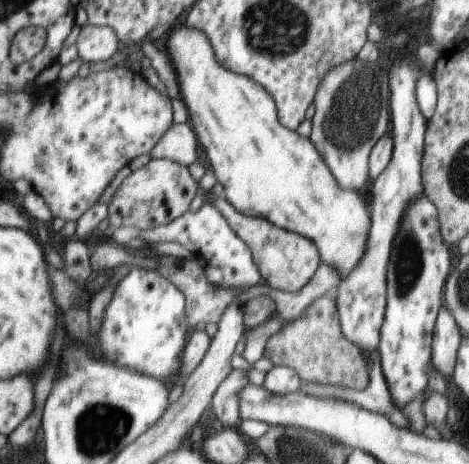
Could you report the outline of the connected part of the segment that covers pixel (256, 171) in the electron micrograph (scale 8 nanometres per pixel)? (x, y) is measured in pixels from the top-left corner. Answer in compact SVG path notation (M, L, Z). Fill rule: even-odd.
M182 23L182 25L184 25L184 27L178 27L178 29L174 29L172 33L167 34L166 41L168 41L168 43L166 43L166 45L168 45L168 53L170 53L172 61L174 61L174 63L172 63L172 65L174 65L174 71L176 71L176 75L180 73L178 77L180 77L180 81L182 81L182 93L184 93L181 100L184 101L186 109L190 109L190 111L188 111L188 121L191 125L194 125L194 133L196 133L200 145L202 145L208 159L210 159L210 165L212 165L212 169L214 169L213 172L216 175L217 181L220 182L223 187L222 195L224 195L241 214L252 217L264 217L266 221L276 221L276 225L284 225L284 229L292 229L294 233L304 233L304 237L312 237L312 241L316 241L316 246L319 247L319 255L322 259L322 263L334 267L334 269L340 273L342 280L346 279L346 277L354 271L356 265L360 263L360 257L364 257L364 253L367 252L366 241L368 241L368 233L370 233L370 225L372 225L372 213L368 213L368 203L366 203L366 199L364 199L358 191L350 191L350 189L338 187L334 175L332 175L330 169L324 165L326 162L323 160L316 145L311 141L311 138L305 138L297 131L285 128L283 124L278 121L275 101L272 99L272 95L264 89L264 86L258 85L254 79L250 79L250 77L246 77L246 75L236 75L236 73L226 71L226 69L216 61L214 51L212 51L212 47L210 47L210 41L204 37L204 33L202 33L200 29L186 29L186 23Z

